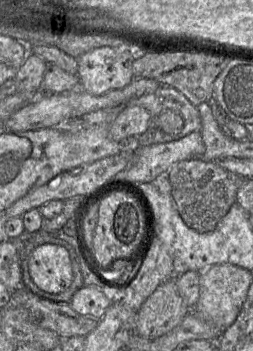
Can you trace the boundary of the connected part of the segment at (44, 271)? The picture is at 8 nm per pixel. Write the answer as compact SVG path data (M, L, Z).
M39 243L29 256L30 279L38 290L58 294L73 279L69 251L54 243Z

